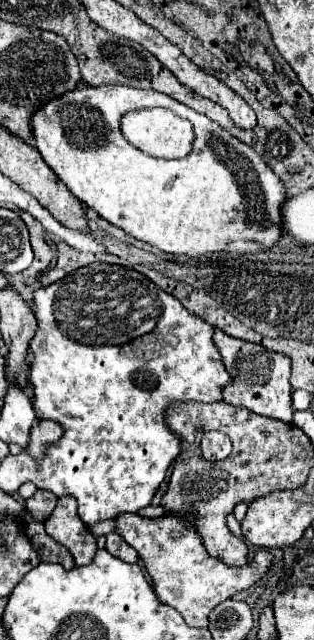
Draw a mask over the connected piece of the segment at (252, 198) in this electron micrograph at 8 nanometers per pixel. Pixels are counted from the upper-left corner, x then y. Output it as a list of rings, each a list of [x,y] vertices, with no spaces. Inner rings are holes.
[[[78,85],[74,91],[68,91],[52,101],[48,101],[46,105],[42,105],[30,119],[30,127],[32,127],[32,137],[34,137],[34,147],[38,149],[38,153],[42,155],[42,159],[46,161],[46,165],[58,175],[60,181],[66,183],[66,187],[74,193],[74,197],[78,197],[82,203],[86,203],[92,211],[96,211],[102,219],[106,219],[108,223],[124,229],[128,235],[132,235],[134,239],[138,241],[144,241],[144,243],[150,243],[154,247],[158,247],[160,251],[166,251],[166,253],[176,253],[176,255],[188,255],[188,257],[200,257],[204,253],[210,253],[210,251],[232,251],[232,253],[258,253],[258,251],[264,251],[264,249],[270,249],[272,245],[276,245],[276,241],[280,239],[280,227],[282,227],[282,215],[280,215],[280,207],[286,199],[284,195],[284,185],[278,181],[278,177],[272,173],[270,167],[266,167],[266,163],[258,157],[258,153],[254,153],[254,149],[250,149],[248,145],[244,145],[242,141],[238,141],[236,137],[232,137],[226,129],[222,129],[218,123],[210,121],[206,115],[200,115],[196,113],[194,109],[186,107],[184,103],[176,101],[176,99],[170,99],[168,95],[164,93],[158,93],[158,91],[150,91],[150,89],[136,89],[136,87],[126,87],[126,85],[98,85],[98,87],[92,87],[92,85]],[[142,107],[166,107],[174,113],[178,113],[180,117],[186,117],[192,127],[194,127],[194,133],[196,133],[196,139],[194,139],[194,149],[190,153],[190,157],[184,157],[184,159],[174,159],[174,161],[168,161],[168,159],[156,159],[156,157],[150,157],[138,149],[134,149],[122,135],[120,131],[120,125],[118,121],[122,119],[122,113],[126,111],[134,111],[134,109],[142,109]]]

